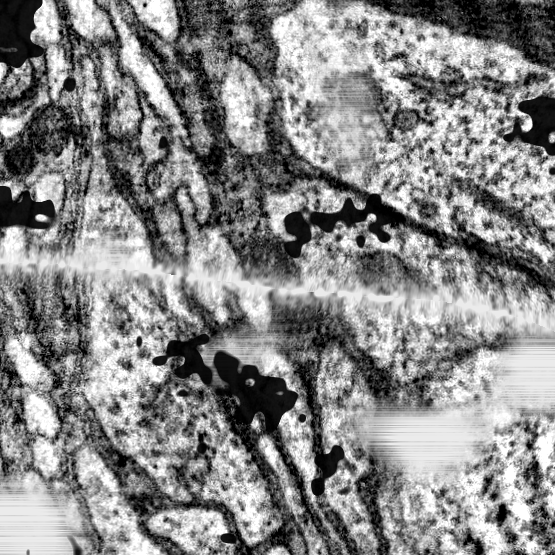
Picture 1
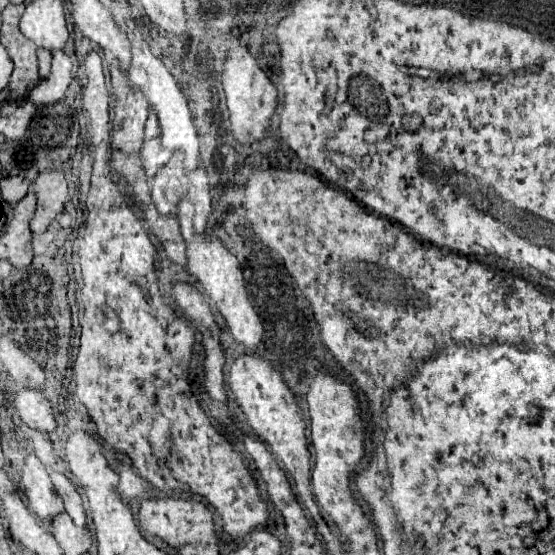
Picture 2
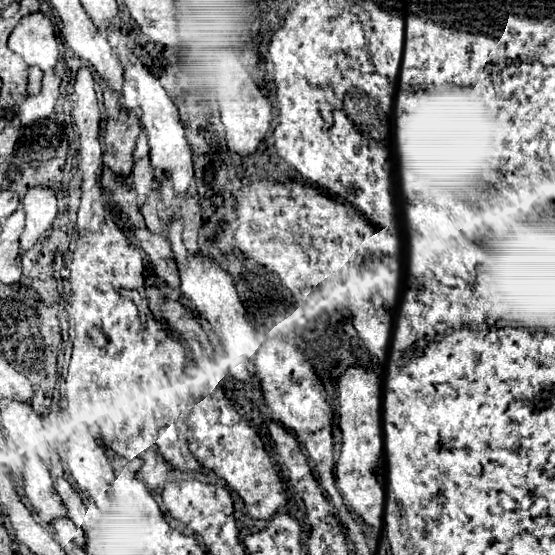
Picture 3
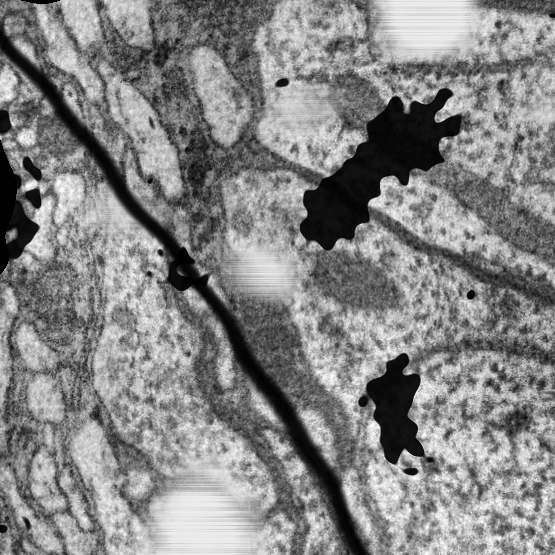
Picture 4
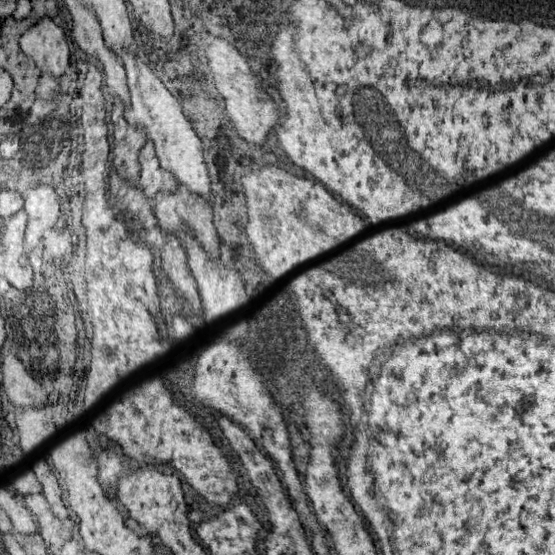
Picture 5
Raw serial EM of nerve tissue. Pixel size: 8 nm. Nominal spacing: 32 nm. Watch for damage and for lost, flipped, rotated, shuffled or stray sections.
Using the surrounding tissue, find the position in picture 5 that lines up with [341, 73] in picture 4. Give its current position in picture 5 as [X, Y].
[364, 84]

